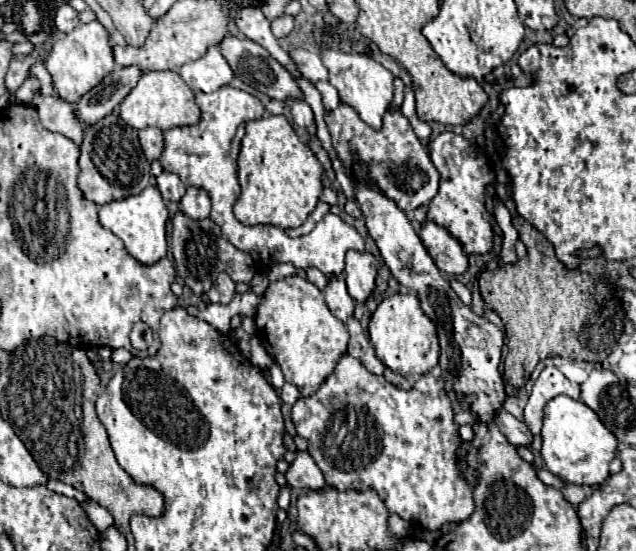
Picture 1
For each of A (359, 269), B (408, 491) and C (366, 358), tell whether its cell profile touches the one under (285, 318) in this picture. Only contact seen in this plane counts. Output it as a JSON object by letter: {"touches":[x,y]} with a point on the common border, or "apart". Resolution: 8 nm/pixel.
{"A":"apart","B":{"touches":[325,378]},"C":{"touches":[348,336]}}

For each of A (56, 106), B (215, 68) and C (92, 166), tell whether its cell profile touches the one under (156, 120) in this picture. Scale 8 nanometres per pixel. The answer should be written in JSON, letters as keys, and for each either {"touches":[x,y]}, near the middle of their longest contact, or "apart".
{"A":"apart","B":{"touches":[184,81]},"C":{"touches":[125,121]}}

